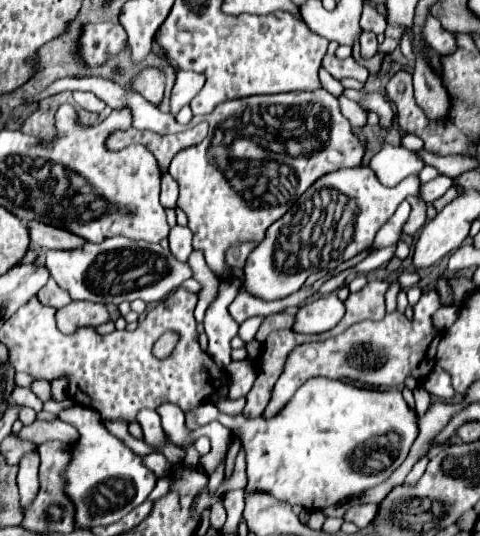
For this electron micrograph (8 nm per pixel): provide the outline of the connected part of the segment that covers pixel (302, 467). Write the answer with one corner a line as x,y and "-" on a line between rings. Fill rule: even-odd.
314,376
300,386
292,396
292,402
272,418
224,414
218,420
232,430
244,446
248,464
248,486
244,492
264,492
292,506
300,504
306,510
320,510
338,504
354,494
378,486
404,462
418,436
416,412
408,408
400,390
366,390
324,376
-
388,432
400,436
398,456
392,466
386,468
386,472
368,476
354,472
350,466
354,448

